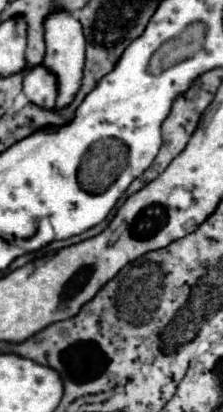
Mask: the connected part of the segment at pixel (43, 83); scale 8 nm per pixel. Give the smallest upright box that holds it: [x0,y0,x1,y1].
[24,65,54,109]

